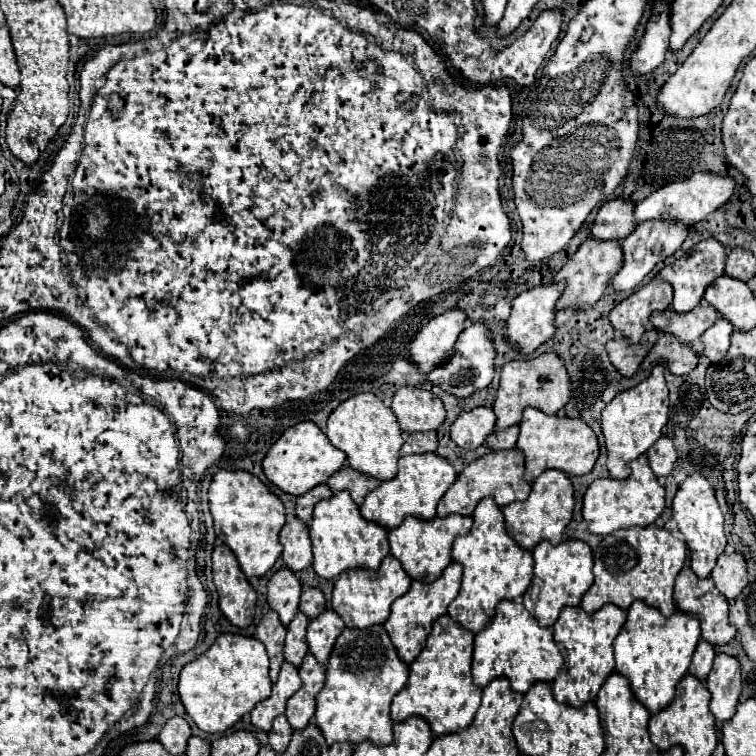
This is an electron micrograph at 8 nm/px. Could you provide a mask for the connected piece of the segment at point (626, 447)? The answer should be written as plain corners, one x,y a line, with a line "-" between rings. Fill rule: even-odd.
654,366
648,380
620,392
602,412
602,432
608,450
608,472
610,478
626,480
630,476
630,462
646,454
650,446
662,436
662,428
668,422
668,388
664,380
664,366

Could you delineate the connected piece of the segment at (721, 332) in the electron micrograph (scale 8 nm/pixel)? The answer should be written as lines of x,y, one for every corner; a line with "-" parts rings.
716,320
716,324
712,324
712,328
702,334
702,342
704,342
704,352
702,354
712,364
722,362
726,358
728,346
730,346
730,336
732,336
730,324
726,324
724,320

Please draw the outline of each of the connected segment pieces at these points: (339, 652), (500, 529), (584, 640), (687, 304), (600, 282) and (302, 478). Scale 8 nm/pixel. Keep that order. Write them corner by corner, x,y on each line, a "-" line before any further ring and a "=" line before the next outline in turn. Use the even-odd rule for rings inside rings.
382,624
364,630
344,628
326,666
326,684
316,696
314,724
320,728
326,744
360,744
364,740
374,744
390,744
390,702
392,696
402,690
406,680
408,666
398,658
=
492,498
482,500
472,514
472,528
466,536
458,536
452,546
452,560
462,564
462,588
456,600
448,606
448,616
472,634
484,630
496,614
500,600
514,600
526,592
532,582
532,552
518,548
504,530
502,510
=
608,604
594,614
582,612
580,606
576,608
570,606
560,612
560,618
556,620
552,632
564,656
564,666
560,674
556,676
556,680
552,682
554,700
566,706
574,706
574,708
582,708
582,704
594,702
600,686
614,670
612,644
618,632
622,630
624,622
626,622
626,612
620,608
614,608
614,604
=
708,238
708,240
700,242
700,244
696,244
686,256
678,258
672,266
662,268
658,276
660,276
664,282
672,284
672,288
674,288
674,300
672,300
670,310
674,310
674,312
690,312
690,310
694,310
694,308
702,302
704,290
706,290
718,276
724,274
724,262
726,262
724,246
722,246
716,238
=
586,240
554,276
554,282
560,282
560,280
566,282
564,292
558,298
556,310
566,310
566,308
582,310
590,304
596,304
608,292
610,276
618,272
618,264
622,264
622,250
618,240
606,240
602,244
598,244
596,240
=
300,422
288,428
268,450
266,458
262,460
262,470
266,478
278,486
282,492
292,496
302,496
310,488
324,484
332,474
336,474
346,462
346,454
338,452
326,438
326,434
312,422

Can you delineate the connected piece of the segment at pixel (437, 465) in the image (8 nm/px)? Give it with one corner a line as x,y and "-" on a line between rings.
426,454
426,456
404,456
398,462
398,474
390,482
382,482
374,492
370,492
360,506
362,516
368,522
374,522
386,530
392,530
402,524
406,516
414,516
420,520
432,520
436,516
436,506
440,498
454,484
456,472
442,456

